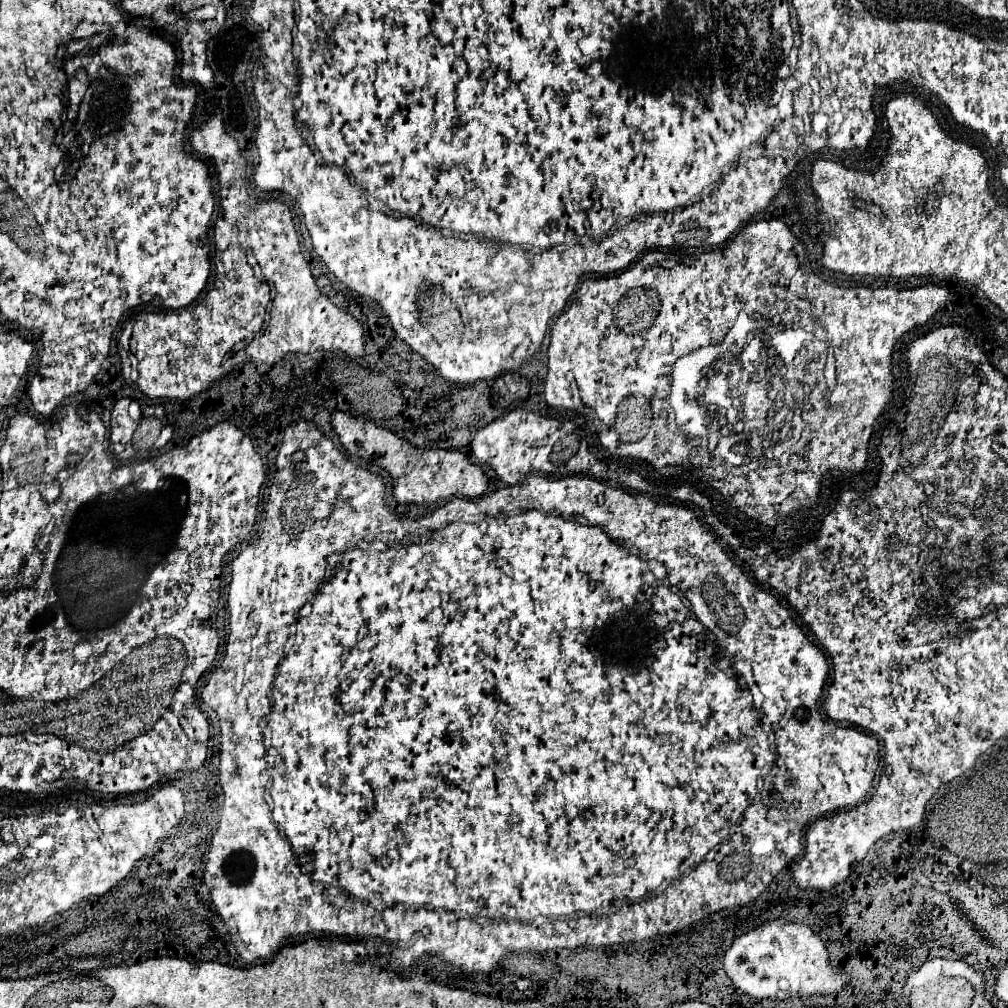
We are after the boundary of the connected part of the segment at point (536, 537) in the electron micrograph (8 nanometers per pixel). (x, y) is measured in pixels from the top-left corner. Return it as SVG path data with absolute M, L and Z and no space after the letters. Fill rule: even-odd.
M300 418L300 420L296 420L296 422L292 422L292 424L290 424L290 426L288 426L288 428L286 428L286 434L284 434L284 440L282 440L282 446L280 446L280 454L278 454L278 458L276 458L276 476L274 476L274 480L272 480L272 486L270 486L270 490L268 490L268 502L266 502L266 518L264 518L264 530L262 530L262 534L260 534L260 538L258 538L258 542L254 542L254 544L252 544L252 548L238 548L238 546L236 546L236 548L232 548L232 550L230 550L230 552L228 552L228 554L226 554L226 556L224 556L224 568L222 568L222 588L220 588L220 600L218 600L218 610L216 610L216 622L214 622L214 626L216 626L216 632L218 632L218 638L220 638L220 646L218 646L218 652L216 652L216 660L214 660L214 664L212 664L212 668L210 668L210 670L208 670L208 672L206 672L206 674L204 674L204 676L202 676L202 678L198 678L198 684L196 684L196 698L198 698L198 708L200 708L200 712L202 712L202 714L204 714L204 716L206 716L206 718L208 718L208 724L210 724L210 750L208 750L208 752L210 752L210 754L208 754L208 758L206 758L206 762L204 762L204 764L202 764L202 766L200 766L200 770L198 770L198 772L192 772L192 774L188 774L188 790L182 790L182 792L184 792L184 818L180 818L180 824L182 824L182 826L184 826L184 828L186 828L186 840L188 840L188 846L190 846L190 848L194 848L194 850L196 850L196 854L198 854L198 856L200 856L200 858L204 858L204 860L202 860L202 862L204 862L204 870L202 870L202 878L204 878L204 882L206 882L206 892L208 892L208 894L210 894L210 896L212 896L212 902L216 902L216 910L218 910L218 912L220 912L220 918L222 918L222 920L224 920L224 924L226 924L226 928L228 928L228 944L230 944L230 946L234 946L234 948L236 948L236 952L238 952L238 956L240 956L240 958L242 958L242 960L244 960L244 962L256 962L256 960L258 960L258 958L262 958L262 960L270 960L270 958L272 958L272 956L276 956L276 954L278 954L278 950L280 950L280 948L282 948L282 946L286 946L286 944L288 944L288 942L292 942L292 940L298 940L298 938L300 938L300 940L304 940L304 938L306 938L306 936L314 936L314 934L336 934L336 936L362 936L362 938L366 938L366 936L368 936L368 938L382 938L382 940L386 940L386 942L408 942L408 954L390 954L390 956L388 956L388 962L390 962L390 964L388 964L388 966L390 966L390 968L400 968L400 970L408 970L408 968L412 968L412 966L414 966L414 964L420 964L420 962L422 962L422 958L426 958L426 954L438 954L438 956L442 956L442 958L444 958L444 960L448 960L448 962L450 962L450 964L454 964L454 966L460 966L460 968L462 968L462 970L464 970L464 972L490 972L490 970L492 970L492 968L496 968L496 966L498 966L498 962L500 962L500 960L502 960L502 956L504 956L504 954L506 954L506 950L516 950L516 952L522 952L522 950L527 950L527 951L536 951L536 952L544 952L544 950L552 950L552 948L580 948L580 946L612 946L612 944L622 944L622 942L634 942L634 940L646 940L646 938L654 938L654 936L658 936L658 934L670 934L670 932L678 932L678 930L682 930L682 928L686 928L686 926L690 926L690 924L692 924L692 922L698 922L698 920L702 920L702 918L706 918L706 916L710 916L710 914L714 914L714 912L718 912L718 910L722 910L722 908L730 908L730 906L740 906L740 904L747 904L747 903L748 903L748 902L752 902L752 901L754 901L754 900L755 900L755 899L756 899L756 898L758 898L758 894L761 894L761 893L762 893L762 892L763 892L763 891L764 891L764 890L765 890L765 889L766 889L766 888L767 888L767 886L768 886L768 885L769 885L769 884L770 884L770 882L771 882L771 881L772 881L772 880L773 880L773 879L774 879L774 878L775 878L775 877L776 877L776 874L778 874L778 872L780 872L780 870L782 870L782 868L784 868L784 867L788 867L788 866L789 866L789 865L790 865L790 862L792 862L792 860L794 860L794 858L796 858L796 856L798 856L798 854L800 854L800 848L802 848L802 844L800 844L800 840L802 840L802 832L804 832L804 826L808 826L808 824L812 824L812 822L814 822L814 820L818 820L818 818L822 818L822 816L826 816L826 814L830 814L830 812L834 812L834 810L848 810L848 808L854 808L854 806L858 806L858 804L862 804L862 802L864 802L864 796L866 796L866 794L868 794L868 790L870 790L870 786L872 786L872 780L874 780L874 776L876 776L876 770L878 770L878 740L876 740L876 738L872 738L872 736L868 736L868 734L864 734L864 732L860 732L860 730L856 730L856 728L852 728L852 726L842 726L842 724L838 724L838 722L834 722L834 720L830 720L830 718L826 718L826 716L822 716L822 714L820 714L820 710L818 710L818 706L820 706L820 698L821 698L821 697L822 697L822 691L823 691L823 687L824 687L824 685L825 685L825 683L826 683L826 678L828 678L828 662L826 662L826 656L824 656L824 654L822 654L822 650L818 650L818 646L816 646L816 644L814 644L814 642L812 642L812 640L810 640L810 638L808 638L808 636L806 636L806 634L804 634L804 630L802 630L802 628L800 628L800 626L798 626L798 624L796 624L796 622L794 622L794 620L792 620L792 614L790 614L790 610L788 610L788 608L784 608L784 606L782 606L782 604L780 604L780 602L778 602L778 598L776 598L776 596L774 596L774 594L772 594L772 592L768 592L768 590L764 590L764 588L760 588L760 586L758 586L758 584L756 584L756 582L752 582L752 580L748 580L748 578L746 578L746 574L744 574L744 570L742 570L742 568L740 568L740 566L738 566L738 564L734 564L734 562L732 562L732 558L730 558L730 556L728 556L728 554L726 554L726 550L724 550L724 548L722 548L722 544L720 544L720 542L718 542L718 540L716 540L716 534L712 534L712 532L708 532L708 530L706 530L706 528L704 528L704 526L702 526L702 524L700 524L700 520L698 520L698 516L696 516L696 514L694 514L694 512L692 512L692 510L690 510L690 508L686 508L686 506L682 506L682 504L670 504L670 502L654 502L654 500L650 500L650 498L648 498L648 496L644 496L644 494L638 494L638 492L632 492L632 494L630 494L630 492L628 492L628 490L624 490L624 488L612 488L612 486L608 486L608 484L604 484L604 482L598 482L598 480L592 480L592 478L588 478L588 476L564 476L564 478L560 478L560 480L552 480L552 478L548 478L548 476L542 476L542 474L532 474L532 476L528 476L528 482L518 482L518 484L514 484L514 486L502 486L502 488L500 488L500 490L496 490L496 492L492 492L492 494L490 494L490 496L484 496L484 498L476 498L476 502L472 502L472 500L458 500L458 498L456 498L456 500L452 500L452 502L450 502L450 504L446 504L446 506L440 506L440 508L436 508L436 510L434 510L434 512L432 512L432 513L429 513L429 514L426 514L426 516L424 516L424 518L422 518L422 519L420 519L420 520L412 520L412 518L408 518L408 520L406 520L406 518L402 518L402 516L396 516L396 514L394 514L394 512L392 512L392 510L390 510L390 506L388 506L388 504L386 504L386 492L384 492L384 490L386 490L386 486L384 486L384 480L382 480L382 476L380 476L380 474L374 474L374 472L370 472L370 470L364 470L364 468L360 468L360 466L356 466L356 464L352 464L352 462L350 462L350 460L348 460L348 456L346 456L346 454L344 454L344 452L340 452L340 450L338 450L338 448L336 448L336 458L328 458L328 462L316 462L316 466L304 466L304 462L308 462L308 458L318 458L318 456L322 456L322 454L328 454L328 452L332 452L332 450L334 450L334 448L336 448L336 444L334 444L334 442L332 442L332 440L330 440L330 438L328 438L328 436L326 436L326 434L324 434L324 432L322 432L322 430L318 430L318 428L316 428L316 424L314 424L314 422L306 422L306 420L302 420L302 418ZM670 584L672 584L672 586L676 586L676 588L680 588L680 594L682 594L682 596L684 596L684 598L688 598L688 602L690 602L690 606L692 606L692 608L690 608L690 606L686 606L686 604L684 604L684 602L682 602L682 600L680 600L680 596L678 596L678 590L676 590L676 588L670 588ZM776 742L778 742L778 750L790 750L790 764L788 764L788 758L786 758L786 756L782 756L782 758L778 758L778 760L777 760L777 756L776 756L776 749L777 749L777 743L776 743ZM318 882L322 882L322 884L330 884L330 886L338 886L338 888L340 888L340 890L341 890L341 891L342 891L342 893L343 893L343 894L340 894L340 898L338 898L338 892L336 892L336 888L332 888L332 890L330 890L330 888L328 888L328 886L320 886L320 884L318 884ZM604 906L616 906L616 908L620 908L620 906L622 906L622 908L620 908L620 910L616 910L616 914L608 914L608 918L600 918L600 908L604 908ZM594 910L596 910L596 918L588 918L588 914L584 914L584 918L576 918L576 912L594 912ZM460 916L468 916L468 919L467 919L467 922L460 922Z

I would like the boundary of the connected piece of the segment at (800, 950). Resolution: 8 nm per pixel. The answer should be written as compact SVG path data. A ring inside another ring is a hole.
M768 920L762 926L738 936L723 960L734 986L752 998L784 1000L790 996L838 994L850 976L844 970L830 972L826 944L806 926L786 920Z

